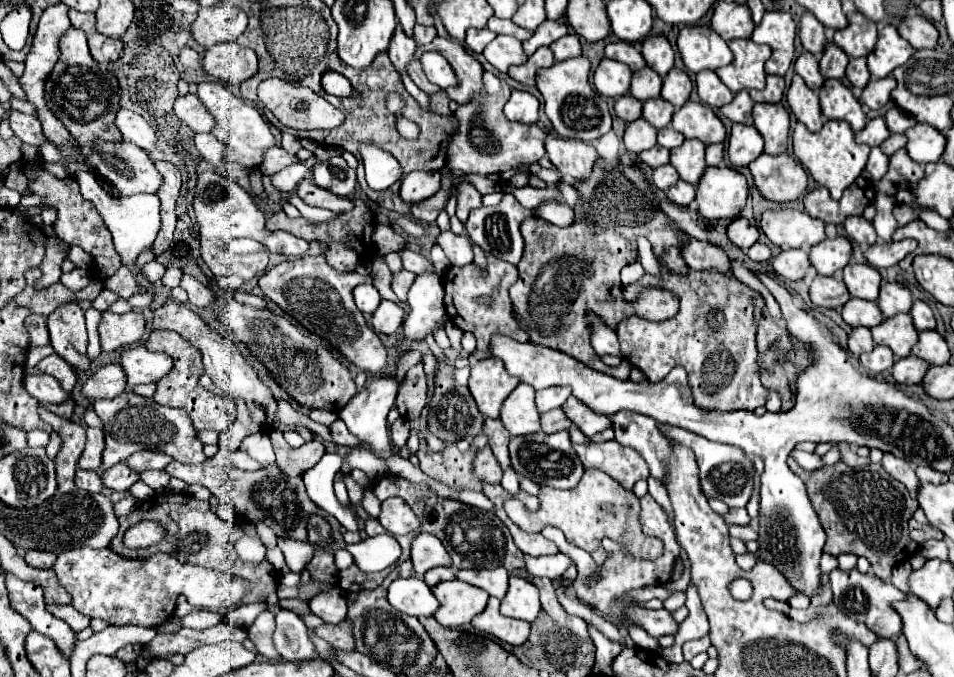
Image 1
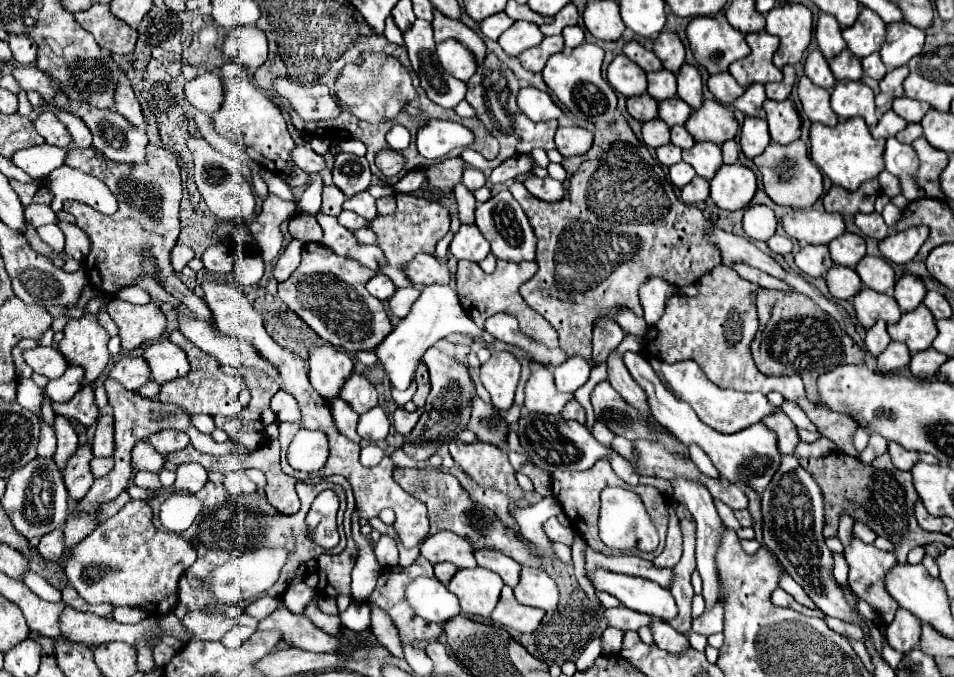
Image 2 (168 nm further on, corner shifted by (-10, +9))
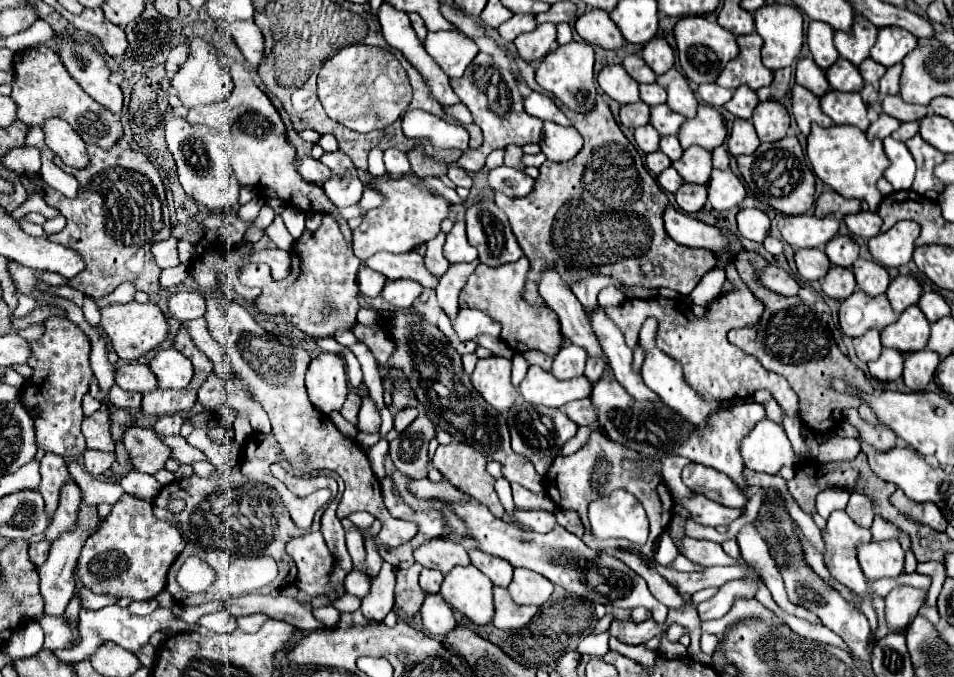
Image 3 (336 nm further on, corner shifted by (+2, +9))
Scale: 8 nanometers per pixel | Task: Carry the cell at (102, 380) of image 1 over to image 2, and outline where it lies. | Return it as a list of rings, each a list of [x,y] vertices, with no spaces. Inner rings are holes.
[[[140,356],[124,358],[114,364],[110,376],[118,380],[126,390],[138,390],[150,382],[150,366]]]

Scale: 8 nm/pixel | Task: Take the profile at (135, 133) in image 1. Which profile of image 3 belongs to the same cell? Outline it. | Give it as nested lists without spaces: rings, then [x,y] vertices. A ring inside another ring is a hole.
[[[66,34],[56,36],[56,42],[60,46],[60,56],[66,70],[82,86],[82,90],[110,112],[120,114],[122,90],[110,82],[110,70],[104,58],[96,54],[90,44],[74,42]]]

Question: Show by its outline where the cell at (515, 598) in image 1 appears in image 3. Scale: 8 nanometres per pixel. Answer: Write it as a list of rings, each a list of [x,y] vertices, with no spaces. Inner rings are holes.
[[[514,568],[514,578],[508,586],[512,600],[516,604],[526,604],[526,606],[546,604],[552,590],[554,590],[554,584],[550,580],[526,568]]]

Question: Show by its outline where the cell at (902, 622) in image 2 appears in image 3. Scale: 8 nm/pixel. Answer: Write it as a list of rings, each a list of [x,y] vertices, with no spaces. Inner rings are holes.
[[[898,586],[886,596],[886,624],[890,632],[904,632],[924,604],[926,592],[912,586]]]

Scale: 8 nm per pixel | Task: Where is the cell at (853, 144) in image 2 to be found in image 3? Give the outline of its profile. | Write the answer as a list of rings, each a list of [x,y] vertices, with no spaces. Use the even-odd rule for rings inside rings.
[[[812,124],[812,132],[808,136],[808,158],[812,164],[814,174],[832,190],[842,194],[844,198],[858,198],[866,200],[870,210],[876,212],[882,194],[876,190],[876,180],[882,176],[884,168],[888,166],[888,158],[884,154],[880,140],[868,140],[862,130],[852,126],[830,126],[820,128]]]

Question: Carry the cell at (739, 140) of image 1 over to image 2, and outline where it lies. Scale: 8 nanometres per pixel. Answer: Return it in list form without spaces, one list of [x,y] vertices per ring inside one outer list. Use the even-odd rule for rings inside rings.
[[[746,118],[740,134],[740,144],[742,152],[746,158],[754,158],[764,152],[764,148],[770,144],[770,134],[768,134],[768,124],[762,118]]]

